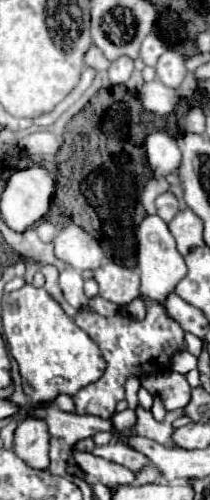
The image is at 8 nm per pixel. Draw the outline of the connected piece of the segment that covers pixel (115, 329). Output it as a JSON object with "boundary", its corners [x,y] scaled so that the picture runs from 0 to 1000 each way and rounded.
{"boundary":[[[686,596],[705,624],[686,640],[638,640],[629,632],[571,624],[524,636],[457,628],[429,616],[390,616],[362,632],[362,648],[467,688],[495,720],[505,740],[476,760],[381,776],[343,800],[371,828],[448,828],[495,840],[524,840],[552,828],[552,808],[590,800],[590,764],[619,752],[676,752],[686,744],[771,744],[810,732],[829,704],[876,700],[876,660],[790,628],[781,612],[743,600]]]}

